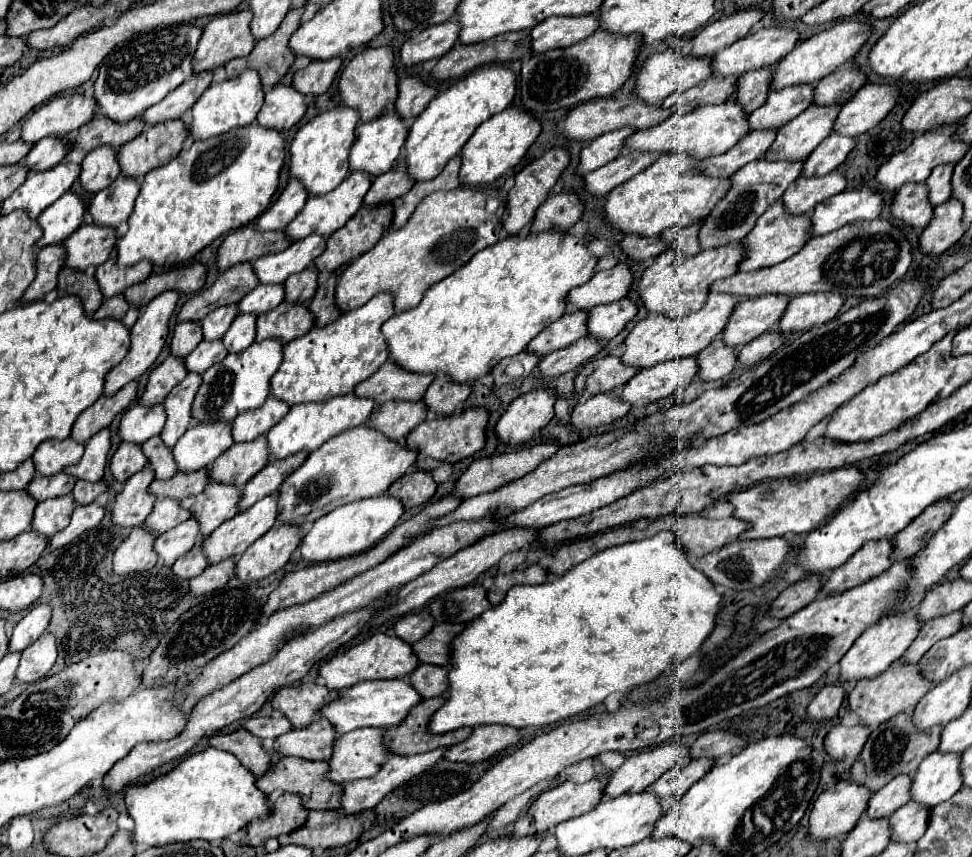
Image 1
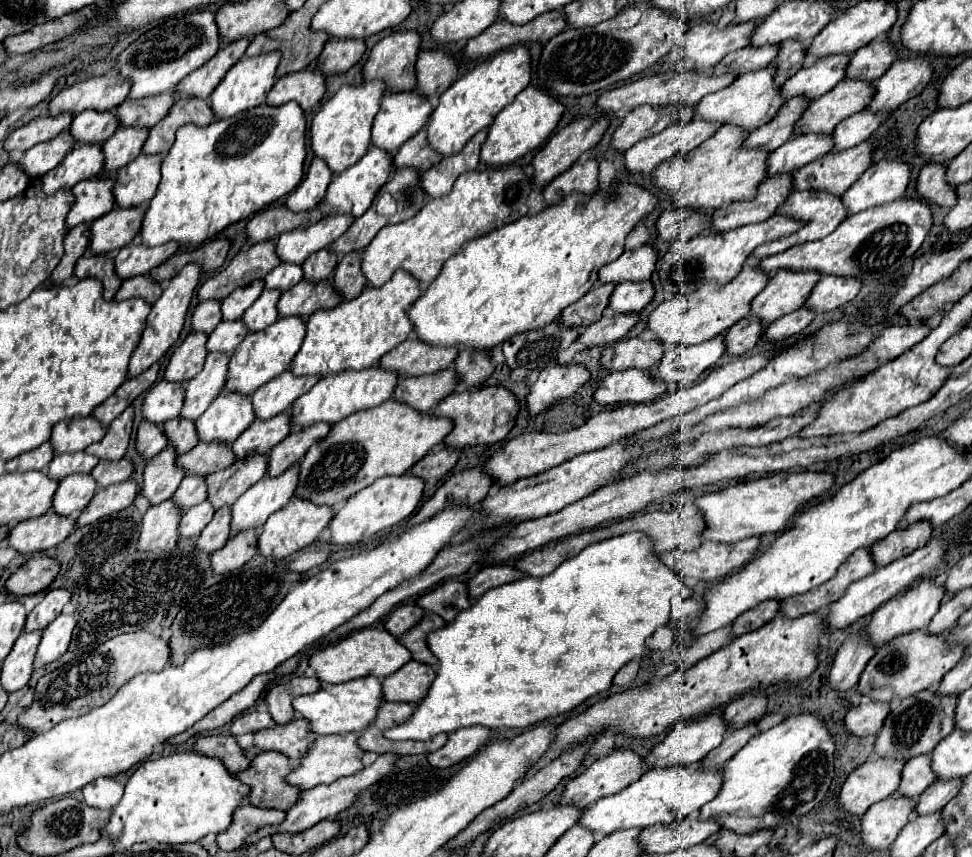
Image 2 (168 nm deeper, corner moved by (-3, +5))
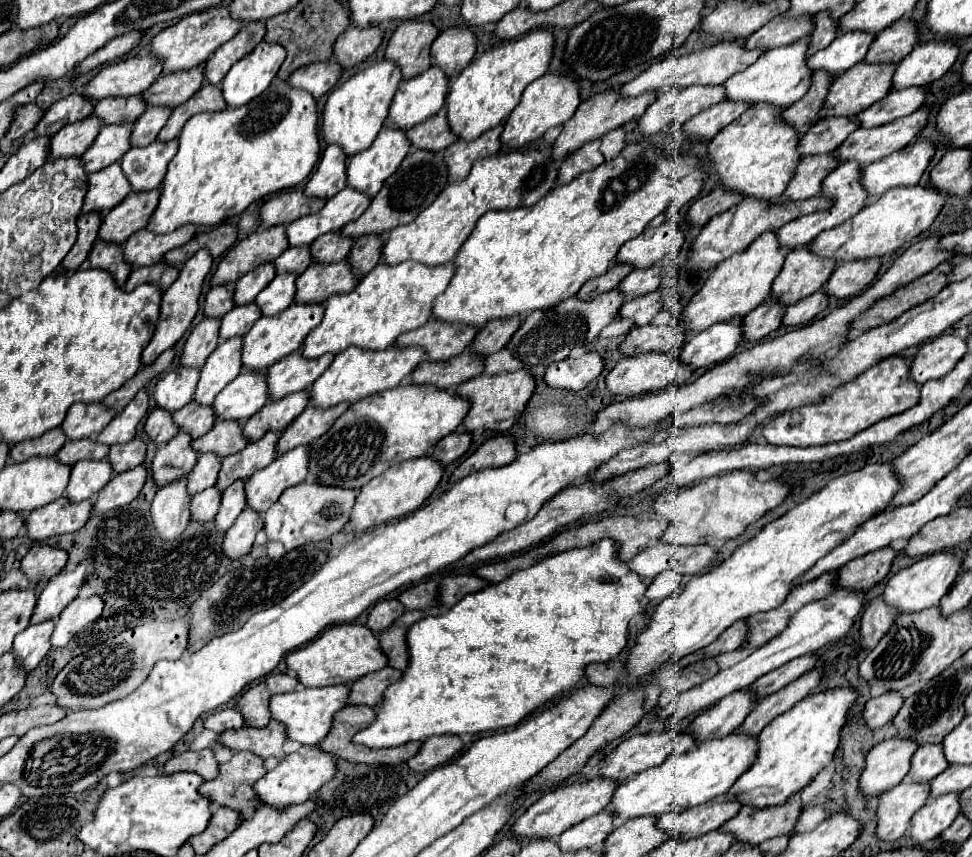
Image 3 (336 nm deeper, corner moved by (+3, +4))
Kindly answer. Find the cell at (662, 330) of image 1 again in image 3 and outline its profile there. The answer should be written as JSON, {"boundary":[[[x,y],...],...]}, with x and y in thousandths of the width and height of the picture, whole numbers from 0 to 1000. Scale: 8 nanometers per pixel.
{"boundary":[[[785,272],[775,281],[775,286],[766,295],[758,295],[758,300],[750,300],[746,309],[738,309],[721,340],[713,344],[713,349],[703,361],[703,379],[707,384],[707,396],[713,393],[713,389],[719,389],[734,377],[750,375],[756,368],[769,368],[775,363],[781,354],[785,354],[787,347],[793,344],[795,326],[803,319],[808,302],[808,291],[799,281],[799,272]]]}

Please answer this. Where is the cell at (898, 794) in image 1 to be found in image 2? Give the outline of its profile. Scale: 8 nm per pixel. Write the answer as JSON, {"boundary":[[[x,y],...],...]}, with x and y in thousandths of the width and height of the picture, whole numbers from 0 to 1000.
{"boundary":[[[941,882],[937,884],[927,901],[927,915],[919,929],[933,929],[943,931],[958,912],[962,912],[962,903],[956,894],[956,882]]]}

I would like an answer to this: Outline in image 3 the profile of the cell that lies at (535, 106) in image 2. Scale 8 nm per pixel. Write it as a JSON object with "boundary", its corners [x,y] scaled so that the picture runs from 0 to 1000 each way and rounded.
{"boundary":[[[561,85],[559,90],[555,90],[546,99],[542,99],[542,104],[538,106],[536,120],[524,134],[524,139],[520,144],[520,153],[515,158],[517,172],[534,174],[538,169],[542,172],[550,162],[557,162],[565,148],[579,146],[581,141],[585,141],[590,137],[590,132],[594,130],[596,120],[598,120],[598,116],[596,116],[596,97],[594,95],[579,90],[575,85]]]}

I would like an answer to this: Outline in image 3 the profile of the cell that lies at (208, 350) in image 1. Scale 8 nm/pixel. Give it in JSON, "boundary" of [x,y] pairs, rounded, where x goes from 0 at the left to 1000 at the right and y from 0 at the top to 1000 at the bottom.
{"boundary":[[[256,354],[256,356],[244,356],[240,363],[236,363],[229,372],[227,372],[227,398],[234,398],[242,391],[252,391],[260,377],[269,370],[269,361],[264,354]]]}

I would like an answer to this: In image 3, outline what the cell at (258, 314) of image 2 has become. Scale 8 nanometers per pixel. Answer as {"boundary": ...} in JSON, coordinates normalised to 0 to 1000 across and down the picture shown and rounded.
{"boundary":[[[289,319],[264,344],[262,351],[269,358],[271,368],[289,365],[303,354],[303,326],[306,323],[301,323],[301,319]]]}

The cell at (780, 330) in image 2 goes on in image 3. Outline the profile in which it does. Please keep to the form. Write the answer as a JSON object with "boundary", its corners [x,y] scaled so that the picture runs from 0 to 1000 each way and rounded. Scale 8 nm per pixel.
{"boundary":[[[847,337],[838,340],[832,347],[826,347],[818,356],[810,358],[806,379],[830,379],[834,372],[838,372],[851,358],[853,358],[853,344]]]}

